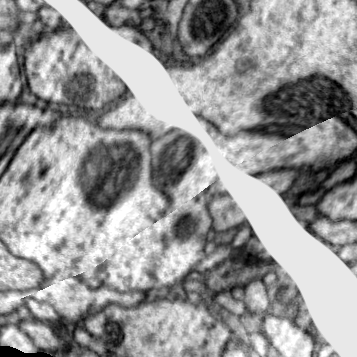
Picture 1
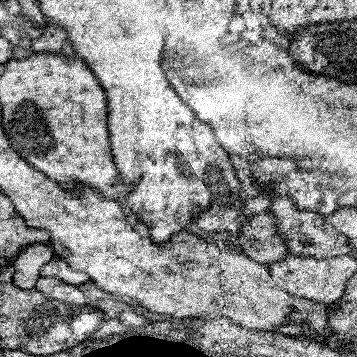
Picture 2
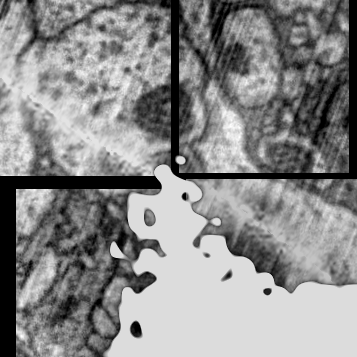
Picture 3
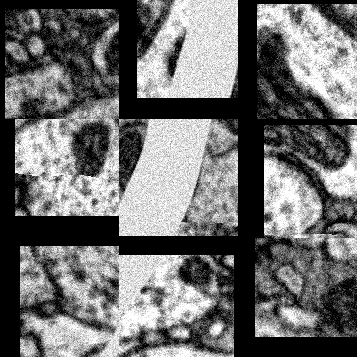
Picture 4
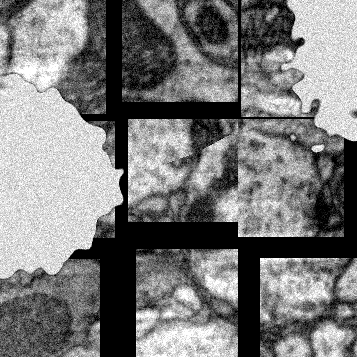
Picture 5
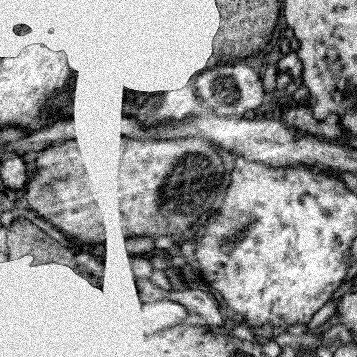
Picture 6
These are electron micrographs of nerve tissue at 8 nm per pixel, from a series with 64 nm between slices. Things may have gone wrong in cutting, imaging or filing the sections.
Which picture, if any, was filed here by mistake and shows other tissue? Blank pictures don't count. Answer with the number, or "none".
2

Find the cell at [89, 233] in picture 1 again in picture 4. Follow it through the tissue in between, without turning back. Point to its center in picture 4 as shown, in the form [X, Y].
[105, 208]

